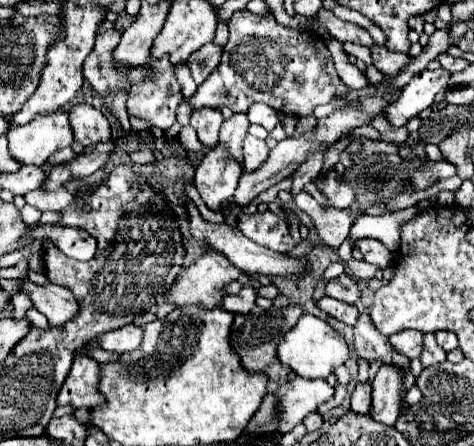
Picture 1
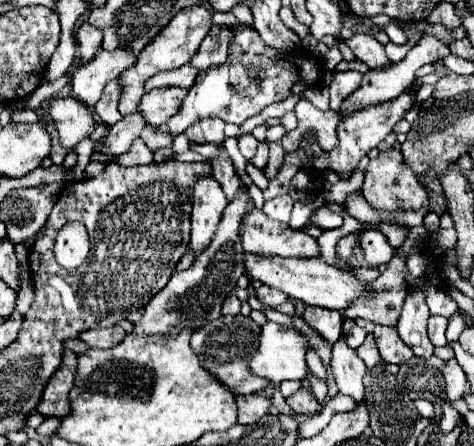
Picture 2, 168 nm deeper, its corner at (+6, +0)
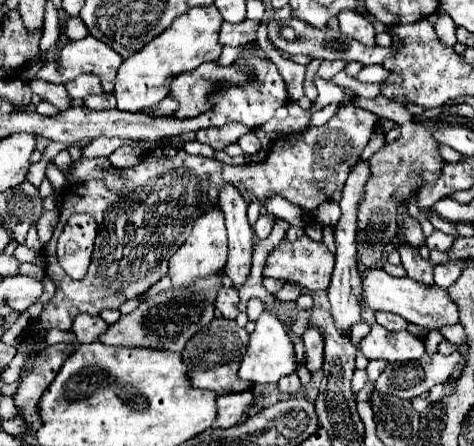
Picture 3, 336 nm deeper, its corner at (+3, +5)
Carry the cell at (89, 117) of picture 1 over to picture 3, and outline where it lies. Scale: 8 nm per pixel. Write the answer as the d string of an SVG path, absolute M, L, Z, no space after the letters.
M32 80L30 82L30 88L32 92L36 92L42 100L54 104L60 112L68 110L72 106L72 100L68 98L68 92L64 86L58 86L58 84L50 84L50 82L44 82L44 80Z

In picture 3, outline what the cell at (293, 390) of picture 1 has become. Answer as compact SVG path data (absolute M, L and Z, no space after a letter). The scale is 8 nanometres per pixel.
M236 392L236 394L224 394L216 400L218 404L218 420L212 428L222 426L222 428L230 428L236 426L242 416L246 414L248 406L254 402L252 392Z

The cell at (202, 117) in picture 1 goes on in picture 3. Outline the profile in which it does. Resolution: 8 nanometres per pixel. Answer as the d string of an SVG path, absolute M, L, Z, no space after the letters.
M224 124L220 128L210 126L210 128L204 128L204 130L198 130L196 140L212 146L214 150L222 150L224 146L236 142L246 132L250 132L250 130L246 126L240 126L240 124Z

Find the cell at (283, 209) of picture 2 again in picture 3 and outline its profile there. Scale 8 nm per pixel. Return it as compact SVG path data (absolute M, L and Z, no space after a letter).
M260 214L260 218L258 218L256 224L254 224L254 230L256 230L256 234L258 234L260 240L264 240L264 238L270 236L272 226L274 226L274 220L276 220L276 218L274 218L272 214Z

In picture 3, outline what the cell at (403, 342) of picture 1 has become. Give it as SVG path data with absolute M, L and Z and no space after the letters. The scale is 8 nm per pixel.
M374 324L370 334L362 338L360 350L368 360L382 358L388 362L418 360L426 352L424 342L408 334L408 330L390 332L390 330L384 330L384 326L380 324Z

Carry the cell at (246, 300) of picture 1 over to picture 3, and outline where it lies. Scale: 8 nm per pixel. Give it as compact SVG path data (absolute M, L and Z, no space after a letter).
M224 288L218 292L216 298L216 308L224 314L224 318L236 318L238 316L238 290L236 288Z

